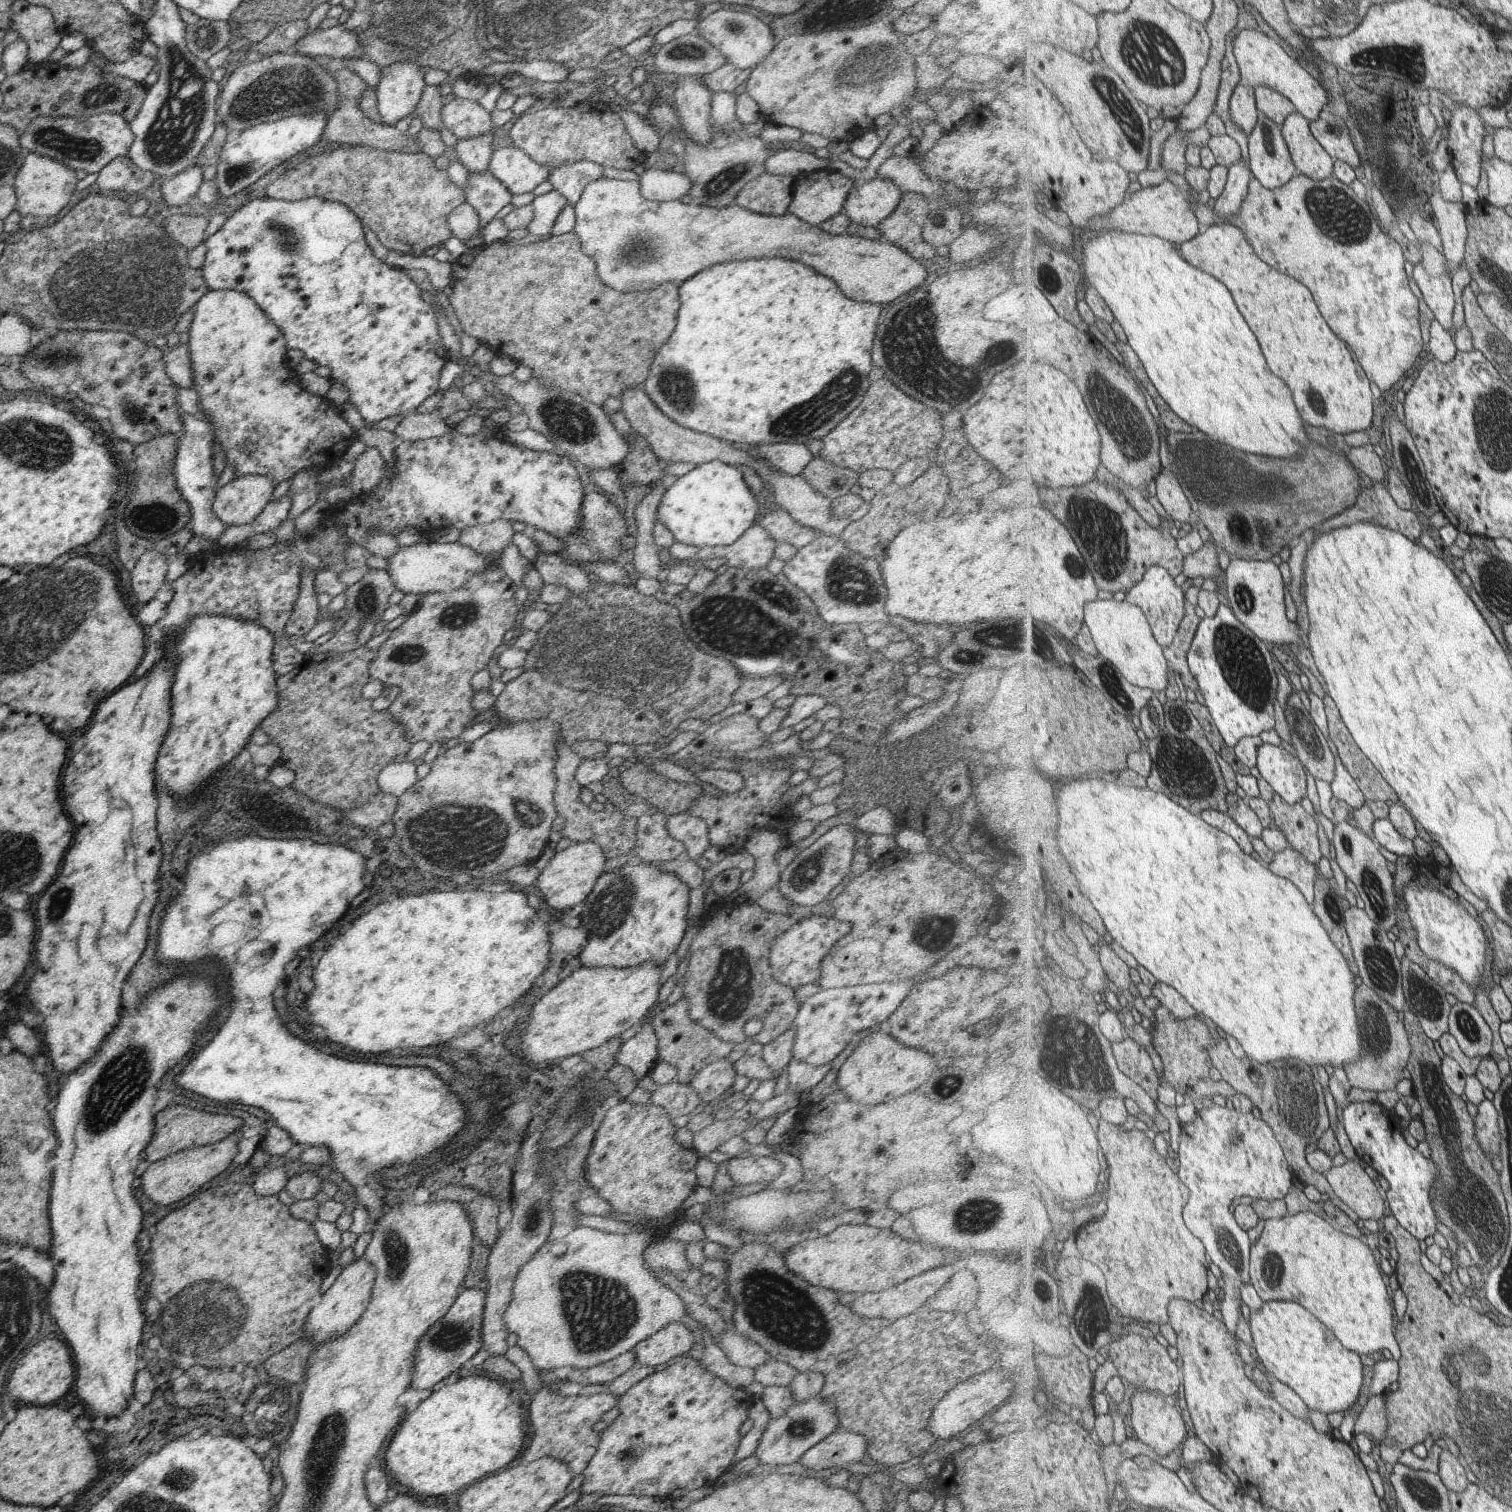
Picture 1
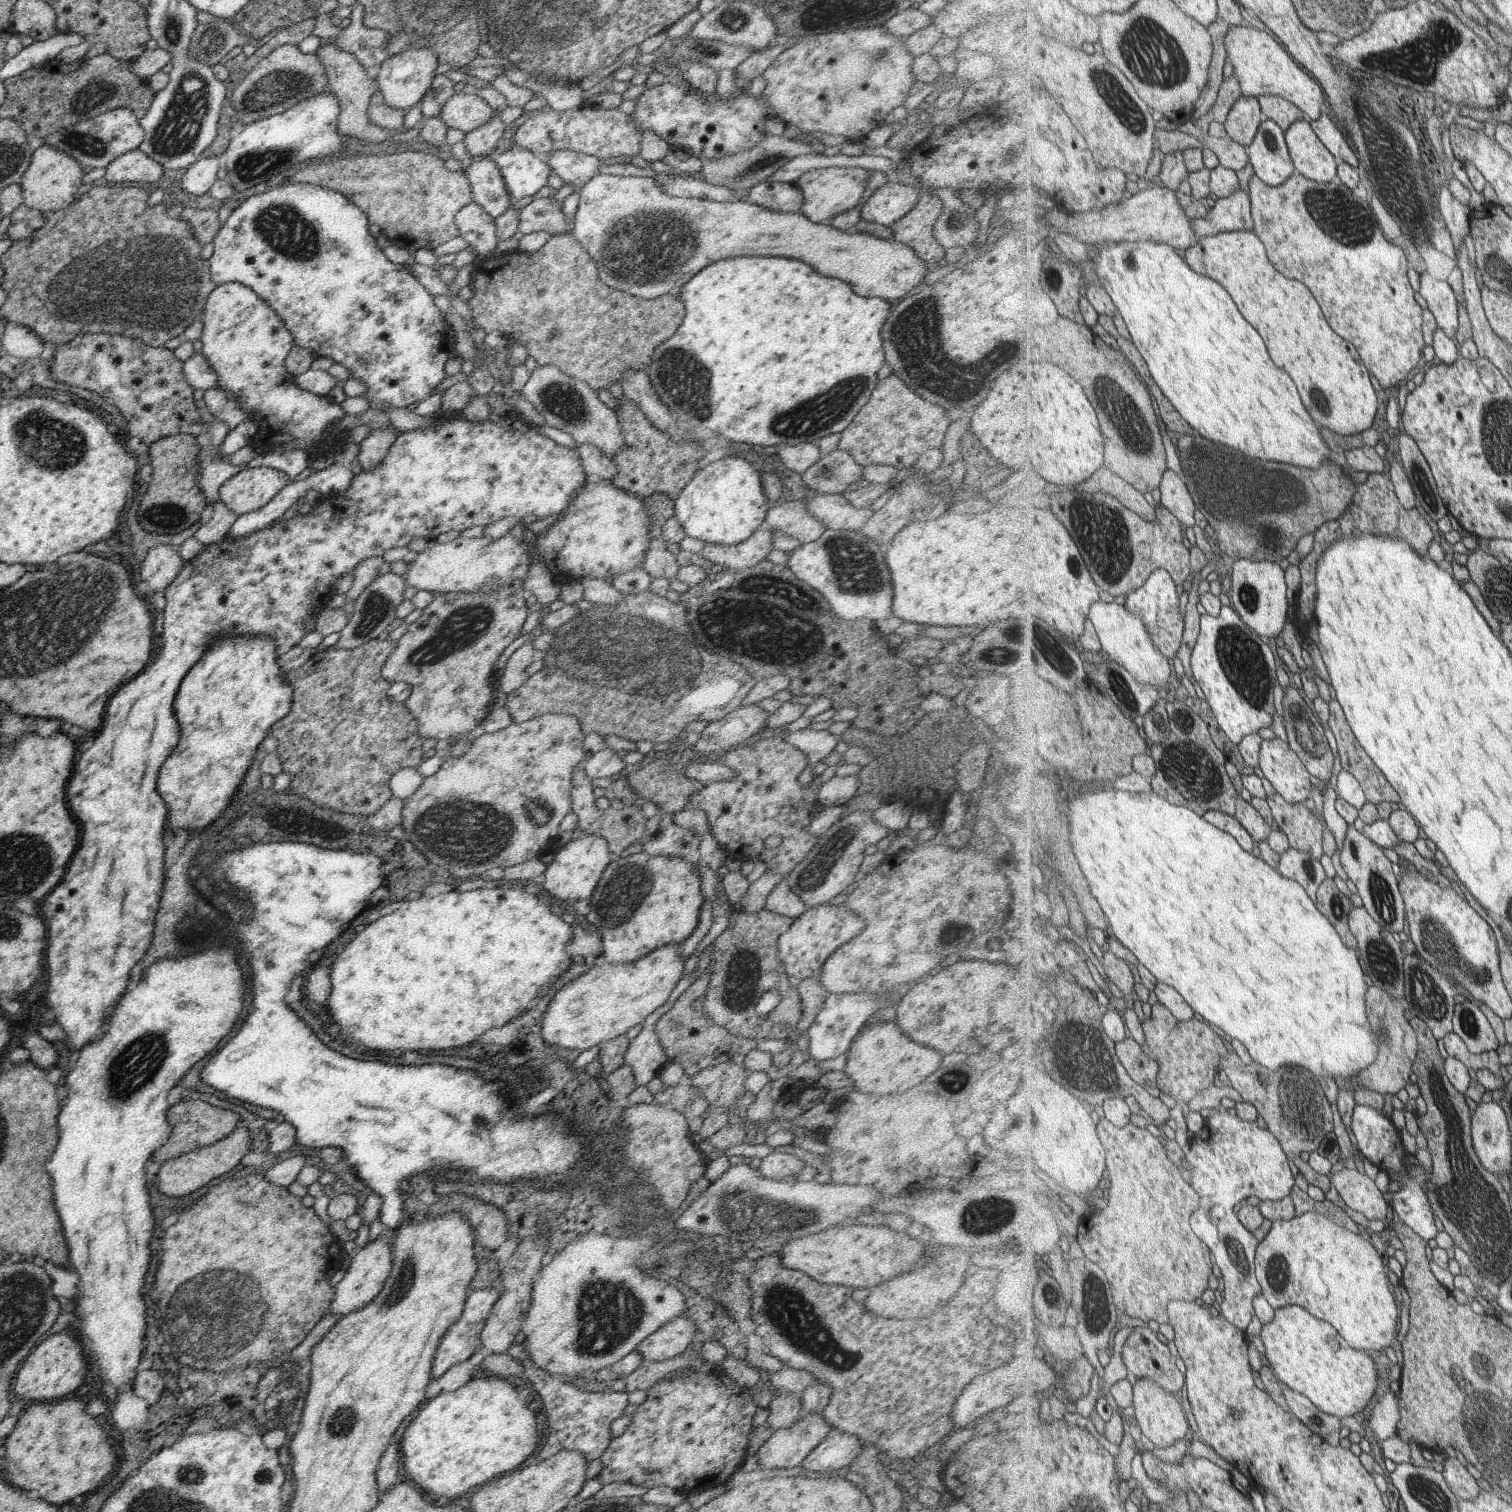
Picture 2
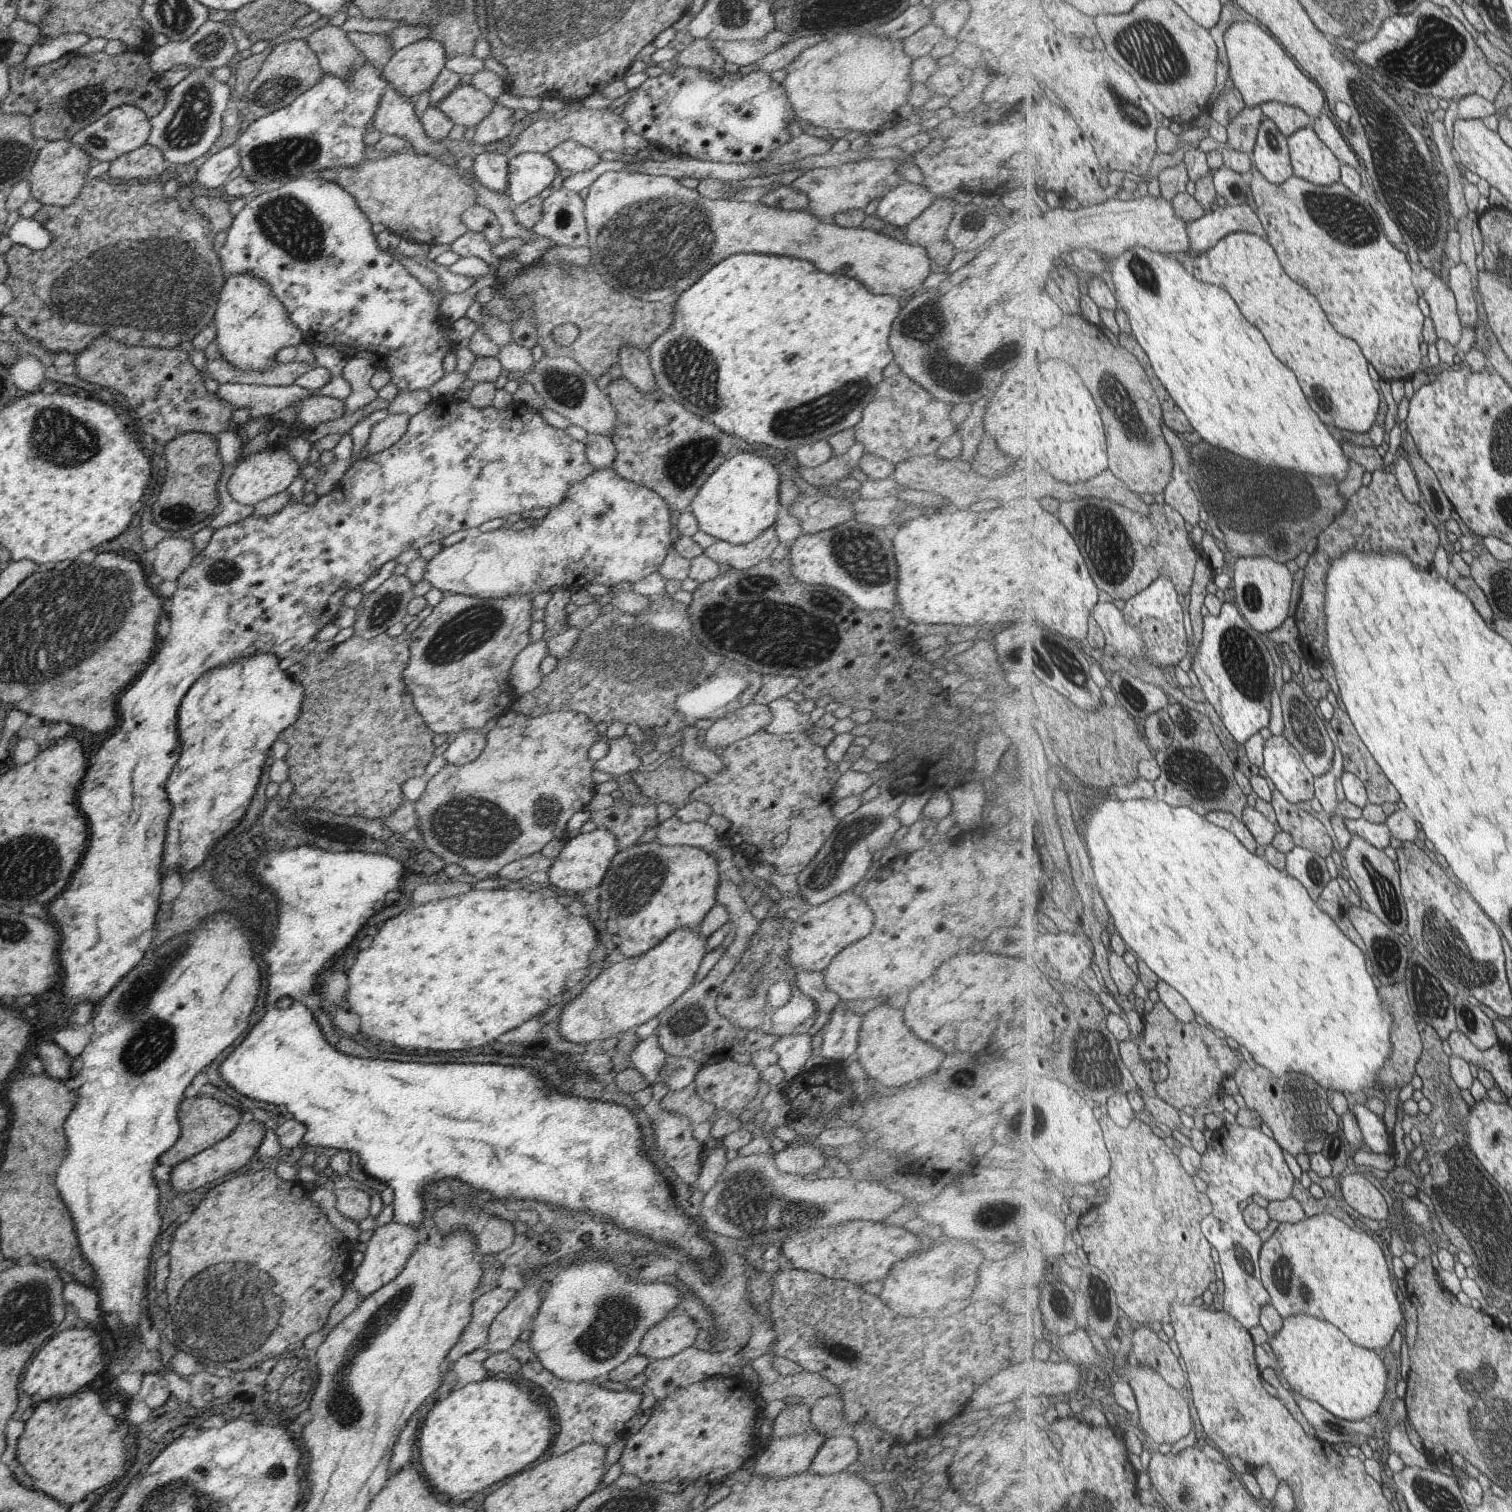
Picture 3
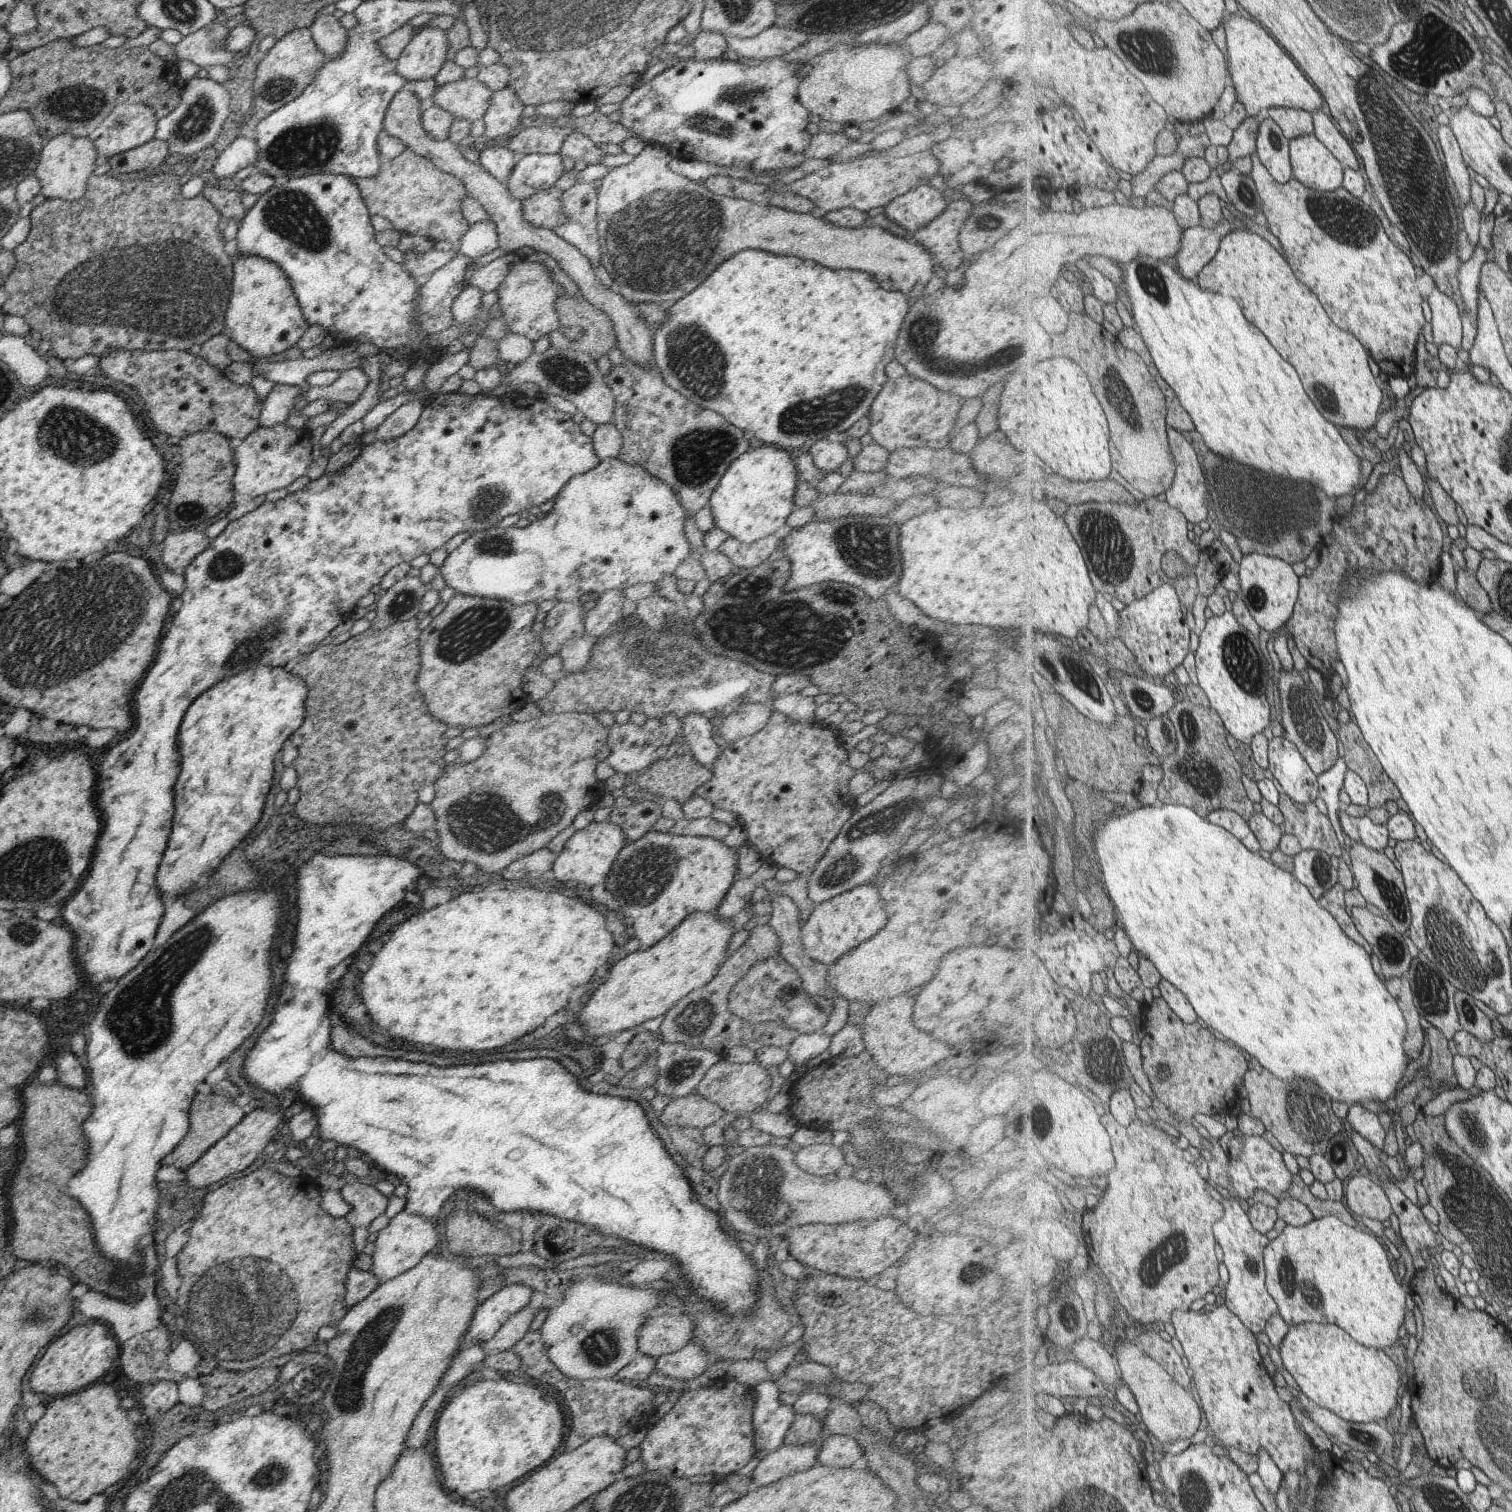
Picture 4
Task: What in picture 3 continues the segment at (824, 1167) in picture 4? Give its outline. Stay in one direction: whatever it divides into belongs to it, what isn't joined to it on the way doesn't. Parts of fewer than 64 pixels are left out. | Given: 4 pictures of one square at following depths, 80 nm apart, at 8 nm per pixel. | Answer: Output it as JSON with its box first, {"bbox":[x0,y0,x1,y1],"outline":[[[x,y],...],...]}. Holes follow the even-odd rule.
{"bbox":[775,1146,828,1178],"outline":[[[808,1146],[797,1150],[793,1147],[775,1154],[775,1165],[779,1171],[802,1173],[806,1178],[825,1166],[828,1153],[823,1148]]]}

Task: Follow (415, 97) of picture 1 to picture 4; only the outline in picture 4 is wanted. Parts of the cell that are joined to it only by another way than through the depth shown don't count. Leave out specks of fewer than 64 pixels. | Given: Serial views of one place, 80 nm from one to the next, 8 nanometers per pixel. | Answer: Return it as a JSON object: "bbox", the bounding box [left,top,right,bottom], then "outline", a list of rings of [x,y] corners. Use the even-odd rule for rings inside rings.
{"bbox":[396,26,449,84],"outline":[[[431,26],[419,29],[396,59],[396,73],[412,84],[431,78],[449,57],[445,31]]]}

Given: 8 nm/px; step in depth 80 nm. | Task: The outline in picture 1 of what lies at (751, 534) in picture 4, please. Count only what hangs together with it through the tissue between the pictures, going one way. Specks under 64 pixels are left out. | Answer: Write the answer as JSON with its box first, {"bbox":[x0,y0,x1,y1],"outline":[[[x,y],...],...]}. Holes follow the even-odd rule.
{"bbox":[657,461,764,546],"outline":[[[709,461],[697,465],[693,470],[667,482],[657,510],[657,522],[663,523],[675,537],[677,543],[703,546],[725,546],[735,542],[761,516],[764,501],[751,493],[743,481],[743,473],[735,465],[721,461]]]}

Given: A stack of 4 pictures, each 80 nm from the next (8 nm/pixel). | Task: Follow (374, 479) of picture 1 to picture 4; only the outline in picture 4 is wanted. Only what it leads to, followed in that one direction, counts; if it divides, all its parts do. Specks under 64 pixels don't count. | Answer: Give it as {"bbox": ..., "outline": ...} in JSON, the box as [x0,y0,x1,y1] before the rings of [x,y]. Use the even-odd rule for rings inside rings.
{"bbox":[375,399,425,441],"outline":[[[413,399],[403,403],[397,410],[388,414],[385,420],[377,426],[375,439],[388,441],[411,430],[418,421],[425,402],[425,400]]]}

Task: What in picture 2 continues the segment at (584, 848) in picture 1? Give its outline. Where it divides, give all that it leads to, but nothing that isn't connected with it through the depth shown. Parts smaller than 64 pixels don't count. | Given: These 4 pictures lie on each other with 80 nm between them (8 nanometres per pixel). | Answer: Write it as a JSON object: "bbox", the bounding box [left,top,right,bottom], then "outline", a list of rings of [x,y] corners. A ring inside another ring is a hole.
{"bbox":[543,835,609,903],"outline":[[[581,835],[555,848],[551,863],[544,870],[543,892],[549,892],[558,903],[570,903],[588,898],[601,873],[609,864],[608,842],[601,835]]]}

